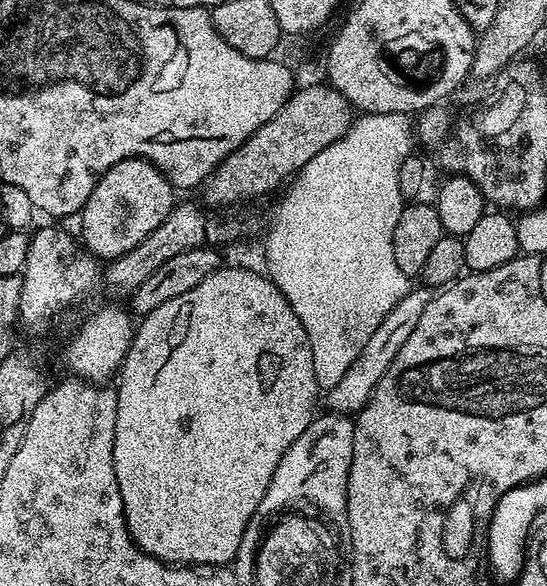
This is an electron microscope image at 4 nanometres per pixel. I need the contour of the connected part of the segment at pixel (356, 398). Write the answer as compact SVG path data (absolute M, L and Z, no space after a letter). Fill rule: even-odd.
M426 286L418 287L408 290L405 298L401 298L401 302L397 302L397 306L393 306L393 310L389 310L389 314L381 322L381 326L377 326L377 330L373 330L373 338L369 338L369 342L365 342L365 350L361 350L361 354L357 354L357 362L353 362L353 366L349 366L349 370L345 370L345 378L341 378L341 382L337 382L337 386L333 386L326 393L325 400L331 403L330 411L332 413L358 414L367 405L372 392L381 382L385 370L389 370L393 358L397 358L397 350L401 350L401 346L405 346L409 334L413 334L417 322L421 322L421 313L425 310L425 306L429 306L433 295L432 289Z

